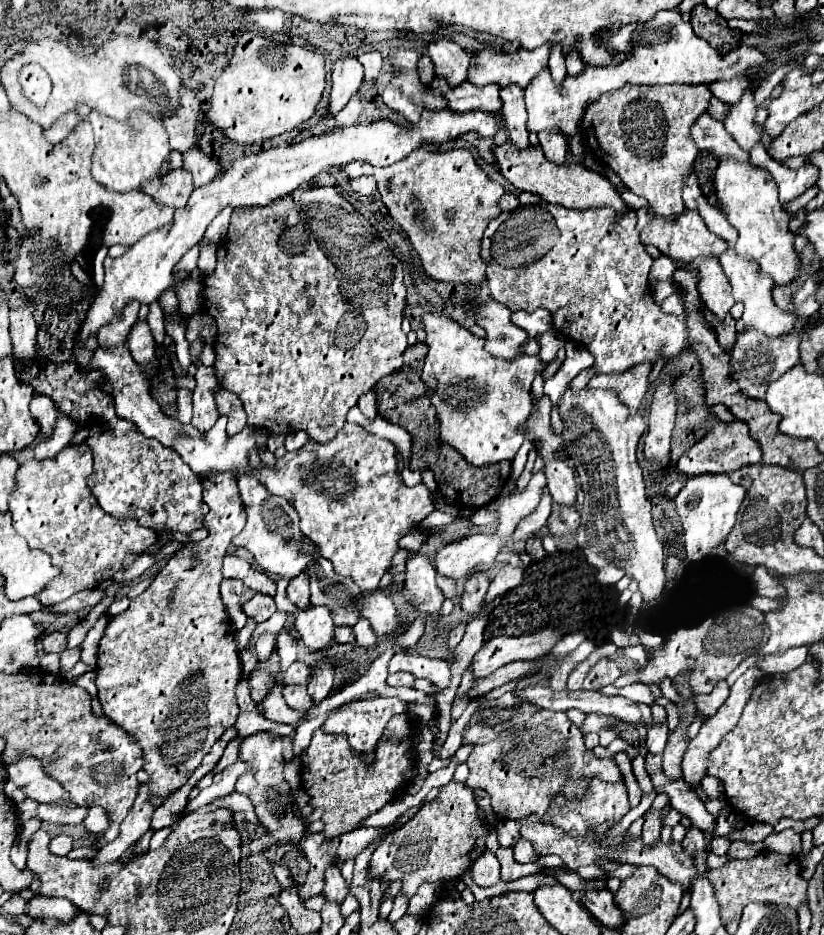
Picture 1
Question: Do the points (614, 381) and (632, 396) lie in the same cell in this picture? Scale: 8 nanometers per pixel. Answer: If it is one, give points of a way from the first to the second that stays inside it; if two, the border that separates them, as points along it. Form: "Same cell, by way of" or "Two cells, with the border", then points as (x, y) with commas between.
Same cell, by way of (631, 382)

